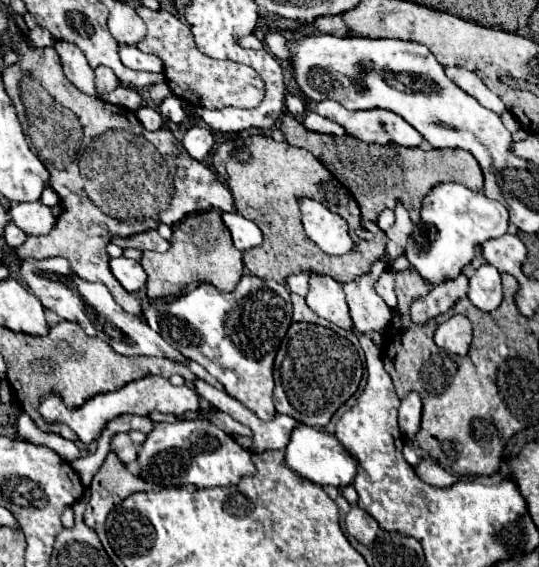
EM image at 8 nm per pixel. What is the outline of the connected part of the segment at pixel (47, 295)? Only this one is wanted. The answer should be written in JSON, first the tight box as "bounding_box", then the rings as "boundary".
{"bounding_box":[16,257,186,365],"boundary":[[[48,257],[48,259],[24,259],[16,269],[20,281],[26,285],[30,293],[34,293],[40,303],[54,311],[60,319],[78,323],[86,335],[96,335],[106,341],[120,355],[154,355],[166,357],[174,363],[186,365],[186,357],[182,357],[172,345],[168,345],[156,331],[148,327],[146,321],[126,313],[110,295],[110,291],[102,283],[82,281],[68,265],[64,257]]]}

